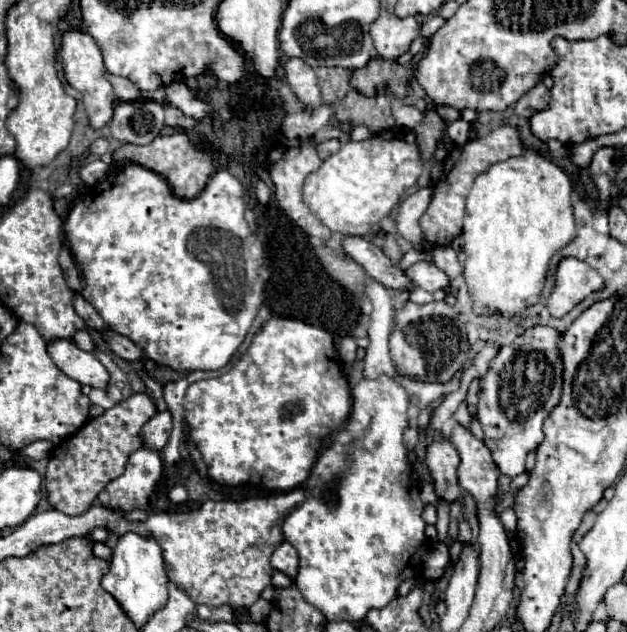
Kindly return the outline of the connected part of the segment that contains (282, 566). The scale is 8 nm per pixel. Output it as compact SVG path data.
M284 541L282 545L278 545L278 549L272 553L270 563L272 563L272 567L274 567L276 571L282 571L282 573L288 575L290 579L296 577L298 565L300 565L298 553L296 553L296 549L294 549L288 541Z

